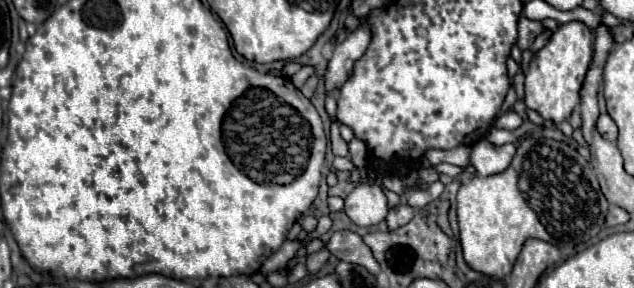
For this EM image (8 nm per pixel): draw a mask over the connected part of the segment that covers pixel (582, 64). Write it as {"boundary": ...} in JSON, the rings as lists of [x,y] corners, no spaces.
{"boundary":[[[578,20],[558,24],[548,44],[532,56],[528,70],[524,74],[526,106],[536,110],[544,120],[552,120],[554,124],[568,120],[574,106],[580,102],[580,88],[590,68],[590,62],[592,62],[592,30]]]}

